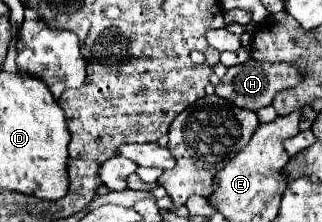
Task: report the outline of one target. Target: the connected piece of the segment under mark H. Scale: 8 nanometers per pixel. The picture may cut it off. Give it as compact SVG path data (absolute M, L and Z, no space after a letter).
M249 60L245 64L233 66L225 72L225 76L219 80L219 84L215 86L215 94L219 94L221 98L225 98L227 102L245 108L245 110L259 110L263 106L269 106L275 98L275 94L283 88L289 88L293 84L299 84L299 74L295 70L295 66L291 64L269 64L269 62L257 62L257 60Z

